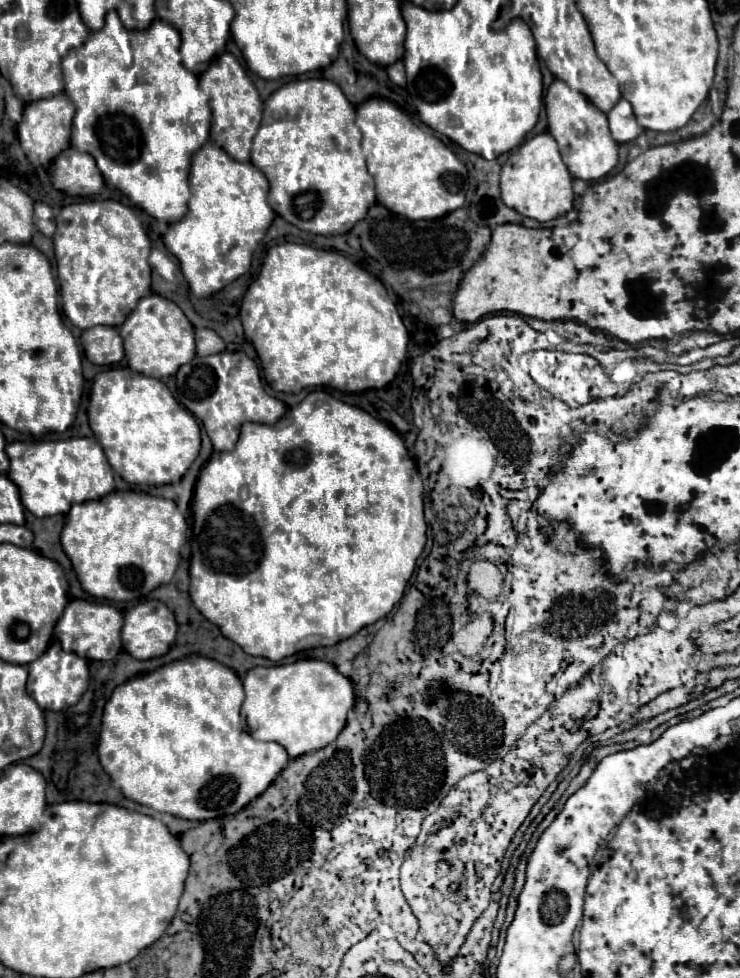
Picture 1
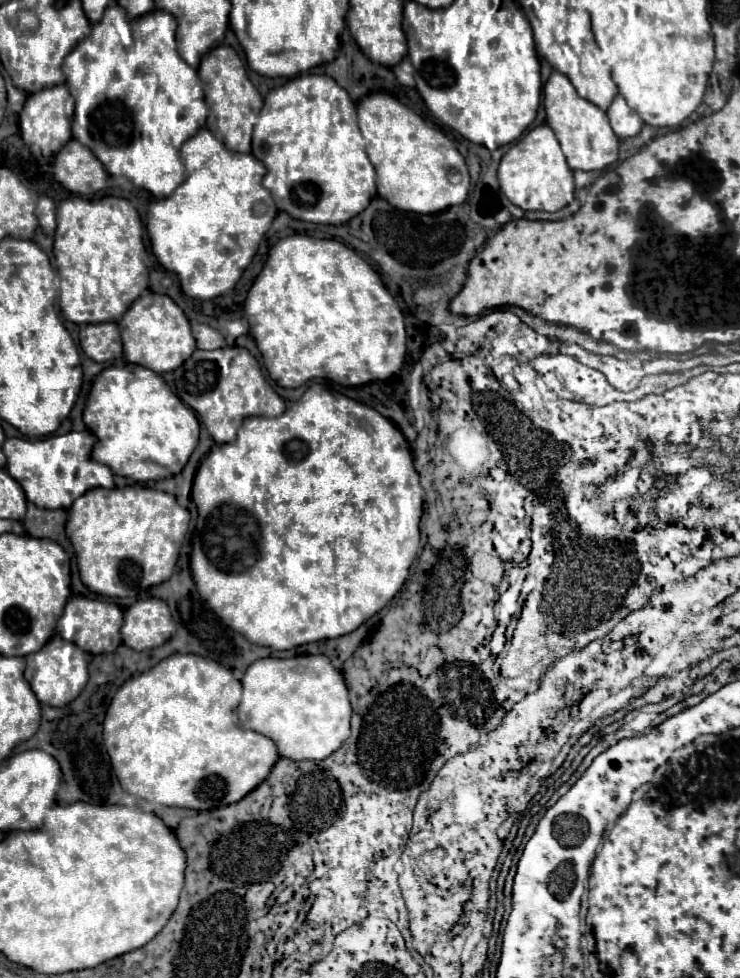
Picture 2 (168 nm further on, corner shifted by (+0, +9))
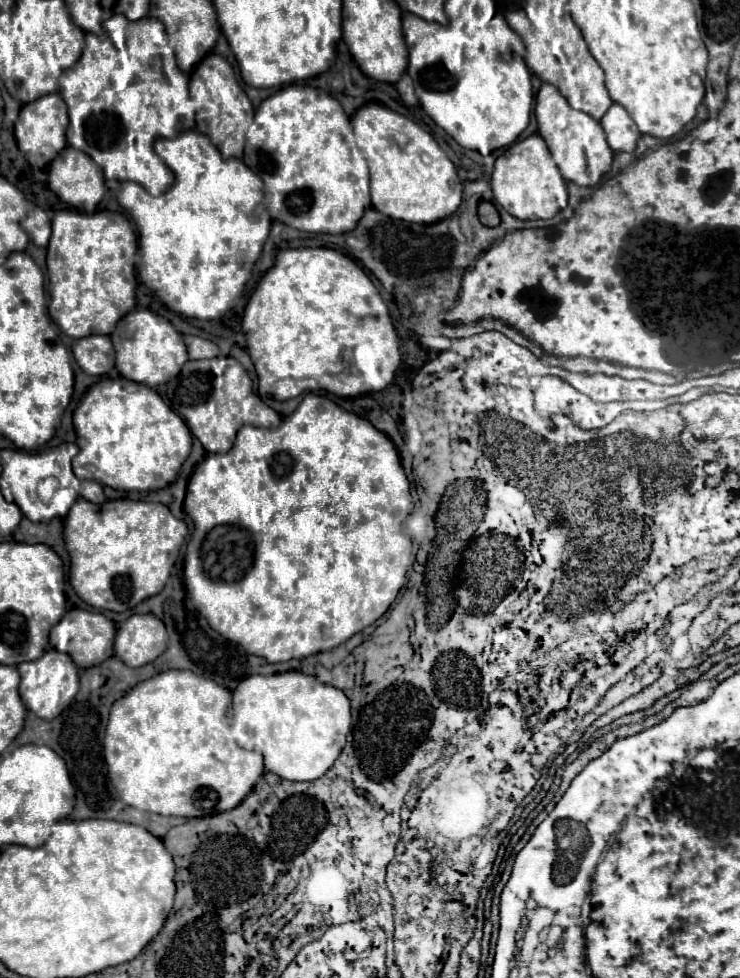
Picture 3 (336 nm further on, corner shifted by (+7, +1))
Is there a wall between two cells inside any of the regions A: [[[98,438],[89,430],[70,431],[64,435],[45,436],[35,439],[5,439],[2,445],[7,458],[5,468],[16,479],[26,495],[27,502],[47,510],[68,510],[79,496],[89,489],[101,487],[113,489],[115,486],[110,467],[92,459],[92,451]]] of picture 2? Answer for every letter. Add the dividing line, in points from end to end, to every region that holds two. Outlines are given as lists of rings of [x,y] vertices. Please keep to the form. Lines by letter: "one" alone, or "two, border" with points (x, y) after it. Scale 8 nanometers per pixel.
A: one

